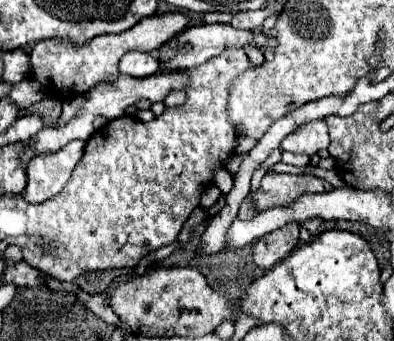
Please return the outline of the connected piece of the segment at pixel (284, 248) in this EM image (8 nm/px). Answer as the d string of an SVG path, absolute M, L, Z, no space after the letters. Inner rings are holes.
M288 223L280 229L276 229L274 233L270 233L268 237L258 239L252 245L252 259L254 259L256 267L268 271L276 263L280 263L298 245L298 241L300 241L298 233L300 233L300 225Z

